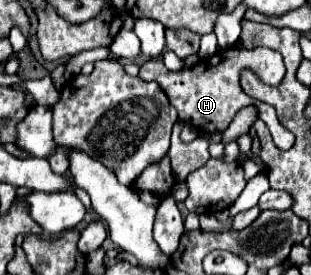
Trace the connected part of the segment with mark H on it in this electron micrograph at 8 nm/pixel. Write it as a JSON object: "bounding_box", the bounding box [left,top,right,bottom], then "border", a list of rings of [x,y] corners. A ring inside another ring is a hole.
{"bounding_box":[138,48,294,150],"border":[[[226,48],[220,50],[216,56],[200,60],[194,68],[186,68],[180,72],[172,72],[164,66],[162,58],[156,60],[148,60],[140,66],[140,74],[138,78],[144,82],[158,82],[162,92],[168,96],[170,104],[178,110],[178,118],[184,122],[192,122],[196,128],[200,128],[202,132],[224,132],[230,122],[234,120],[234,116],[246,108],[246,106],[256,106],[258,116],[264,116],[264,122],[270,130],[273,142],[280,150],[288,150],[294,144],[294,134],[284,128],[280,124],[280,120],[276,118],[276,110],[260,100],[250,98],[242,86],[240,86],[240,70],[242,68],[250,68],[254,70],[260,80],[264,80],[270,86],[280,84],[280,80],[284,78],[284,62],[282,56],[270,48],[254,48],[254,50],[238,50],[238,48]]]}

